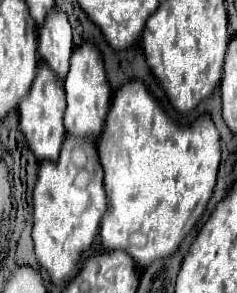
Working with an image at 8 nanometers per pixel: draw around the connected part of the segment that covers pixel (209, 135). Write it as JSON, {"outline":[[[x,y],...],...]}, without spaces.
{"outline":[[[137,81],[123,85],[115,93],[113,103],[119,103],[119,107],[123,105],[123,109],[111,111],[105,123],[105,133],[97,143],[107,189],[107,211],[101,219],[101,243],[109,251],[121,249],[133,255],[141,267],[147,267],[155,259],[173,255],[203,215],[213,195],[221,161],[219,131],[207,115],[199,117],[193,125],[171,124],[161,105],[145,85]]]}

